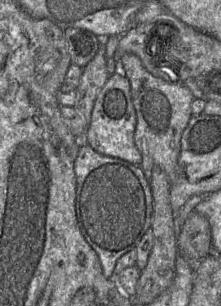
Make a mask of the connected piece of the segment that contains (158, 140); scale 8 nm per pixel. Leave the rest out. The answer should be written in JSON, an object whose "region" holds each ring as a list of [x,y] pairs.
{"region":[[[132,53],[124,54],[116,62],[115,73],[124,74],[130,82],[137,116],[134,142],[142,155],[139,166],[148,181],[152,167],[157,165],[163,169],[170,184],[173,183],[178,178],[182,133],[193,116],[191,104],[195,97],[182,83],[172,84],[152,76]]]}

